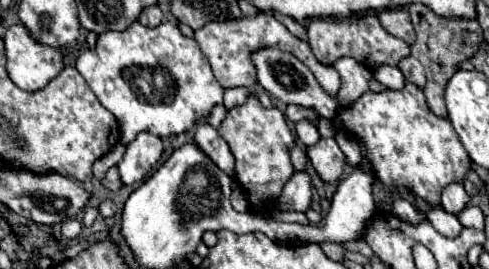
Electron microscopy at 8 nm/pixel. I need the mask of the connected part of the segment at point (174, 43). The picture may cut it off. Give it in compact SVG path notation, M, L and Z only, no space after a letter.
M135 21L129 29L121 33L103 33L99 35L95 49L87 49L79 55L75 67L85 77L99 103L117 119L123 145L133 141L141 131L153 133L157 137L189 131L199 121L207 119L209 111L215 105L223 103L223 87L217 83L207 57L201 53L197 41L185 37L173 21L165 21L153 29Z

